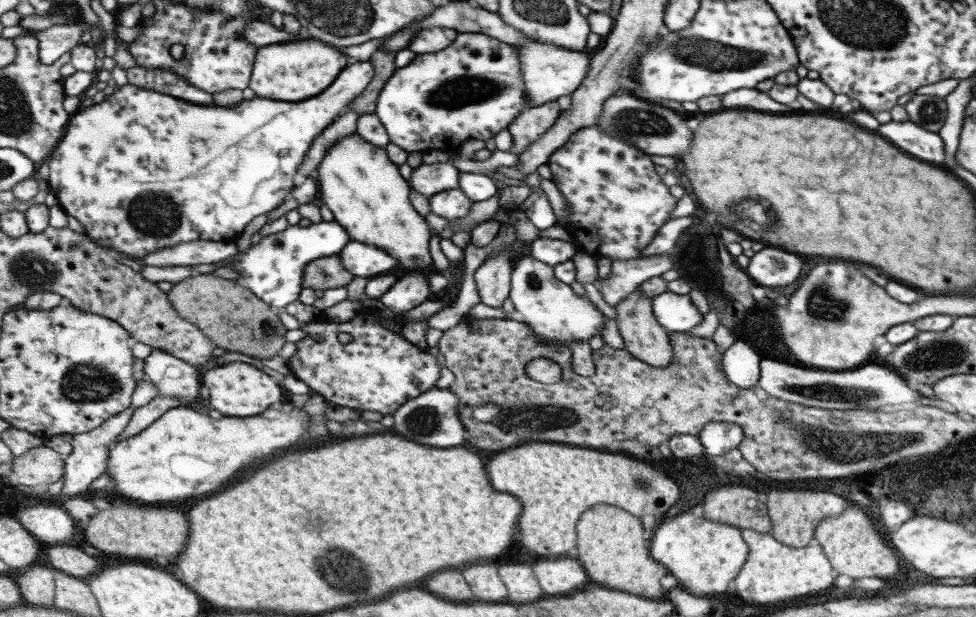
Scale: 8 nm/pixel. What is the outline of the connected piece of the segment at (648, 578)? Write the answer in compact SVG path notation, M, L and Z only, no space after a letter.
M597 503L583 511L576 522L576 556L588 578L607 588L628 592L642 598L659 598L659 578L666 568L649 554L650 539L641 521L622 508L607 503Z

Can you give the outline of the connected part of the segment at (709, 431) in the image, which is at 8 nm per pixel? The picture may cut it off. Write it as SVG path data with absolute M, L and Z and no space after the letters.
M708 422L703 425L701 432L696 434L707 456L719 456L737 449L743 435L738 424L728 422Z

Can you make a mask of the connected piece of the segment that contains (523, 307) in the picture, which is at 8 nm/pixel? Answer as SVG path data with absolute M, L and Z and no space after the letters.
M530 255L513 263L508 296L514 306L514 317L549 346L569 346L571 342L589 342L593 335L601 336L605 318L595 304L584 295L575 295L569 285L557 280L553 273L552 267Z

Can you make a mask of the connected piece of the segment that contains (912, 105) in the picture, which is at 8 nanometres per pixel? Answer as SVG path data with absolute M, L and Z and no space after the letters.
M923 94L914 95L902 106L913 124L937 132L946 118L946 102L943 97Z

